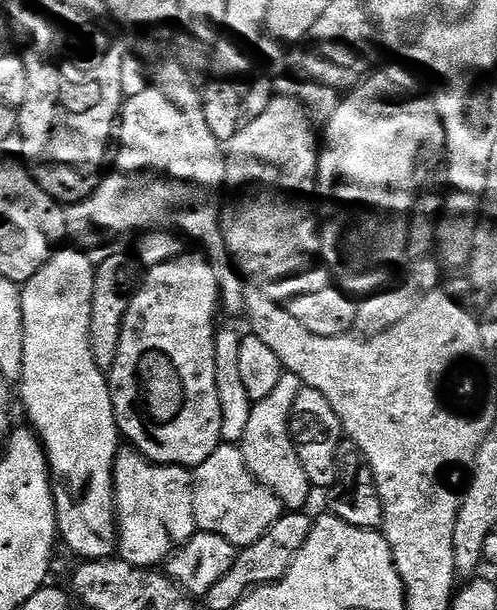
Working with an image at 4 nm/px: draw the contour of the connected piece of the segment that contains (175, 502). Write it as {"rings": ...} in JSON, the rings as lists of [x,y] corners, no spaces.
{"rings":[[[136,450],[118,451],[113,467],[117,499],[117,552],[131,566],[156,569],[199,529],[193,509],[193,473],[176,464],[154,464]]]}

